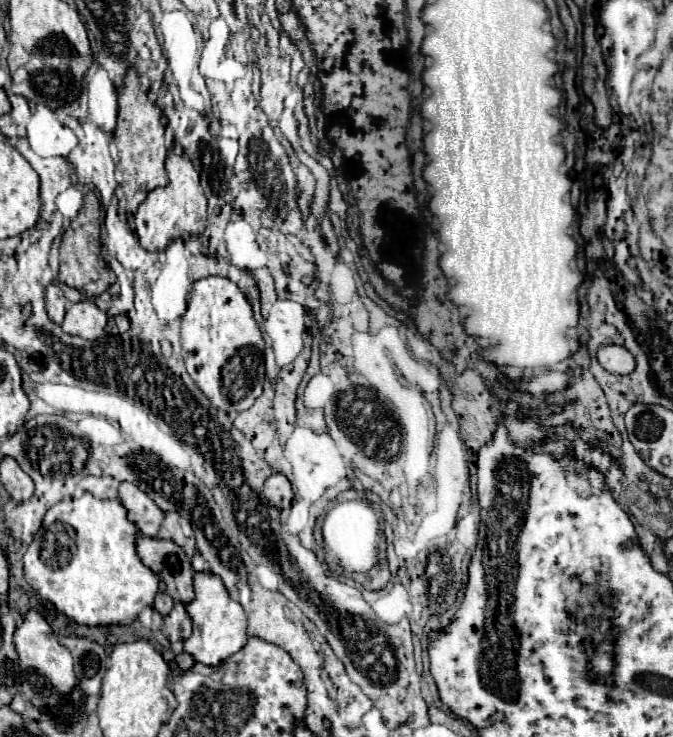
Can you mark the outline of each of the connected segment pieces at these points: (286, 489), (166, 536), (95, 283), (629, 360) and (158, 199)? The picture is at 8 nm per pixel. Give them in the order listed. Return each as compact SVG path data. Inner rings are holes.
M273 474L265 480L263 486L263 496L267 498L267 502L275 508L287 508L293 502L293 490L291 484L287 480L285 474Z
M169 512L169 514L165 514L165 520L163 520L163 526L161 526L161 530L159 530L159 538L163 538L163 540L173 540L175 544L179 544L181 548L185 548L185 546L189 546L187 544L187 536L185 536L185 532L183 532L183 528L181 528L181 524L179 524L179 514L177 512Z
M89 190L85 194L85 204L79 210L79 216L71 222L71 226L63 234L61 250L59 250L59 260L61 260L59 280L71 288L81 290L83 296L87 296L87 298L97 298L99 294L103 294L109 286L116 282L115 273L105 264L105 260L99 254L101 254L101 248L99 248L99 200Z
M603 346L603 348L599 348L599 352L597 352L597 360L599 360L599 364L607 370L607 372L611 372L611 374L621 374L621 376L625 376L625 374L631 374L633 370L635 370L635 358L633 358L633 354L627 350L627 348L623 348L623 346Z
M169 152L167 174L169 174L169 186L155 188L153 192L149 192L147 200L135 212L137 238L141 246L149 252L165 250L173 240L201 236L207 224L207 198L200 185L200 174L191 166L191 160Z

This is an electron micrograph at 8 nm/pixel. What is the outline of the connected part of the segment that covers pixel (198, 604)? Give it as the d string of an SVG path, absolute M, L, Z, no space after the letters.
M195 572L193 576L195 598L185 606L193 620L193 632L183 642L185 652L189 652L197 662L207 666L217 666L223 658L239 652L247 642L247 616L239 602L233 602L223 586L221 576L211 572Z

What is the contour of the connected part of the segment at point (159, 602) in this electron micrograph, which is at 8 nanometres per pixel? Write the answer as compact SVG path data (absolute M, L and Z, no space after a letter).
M161 588L161 592L157 594L157 598L155 598L155 604L153 604L153 608L161 614L161 616L167 616L169 612L171 612L171 608L173 608L173 598Z

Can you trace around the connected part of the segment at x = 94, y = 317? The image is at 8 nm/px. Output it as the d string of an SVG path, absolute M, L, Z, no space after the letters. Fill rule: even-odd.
M77 302L71 304L71 308L65 314L63 320L63 332L87 340L97 340L105 334L107 314L99 310L93 302Z

